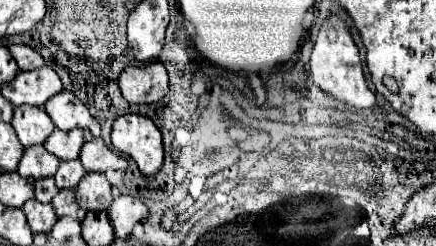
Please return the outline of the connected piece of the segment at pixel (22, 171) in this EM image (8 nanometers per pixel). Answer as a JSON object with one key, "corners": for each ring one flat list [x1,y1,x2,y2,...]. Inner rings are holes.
{"corners":[[37,145,25,149,17,173,25,179,43,179,43,177,53,177,57,173,57,167,59,167,59,159,47,153,43,145]]}

